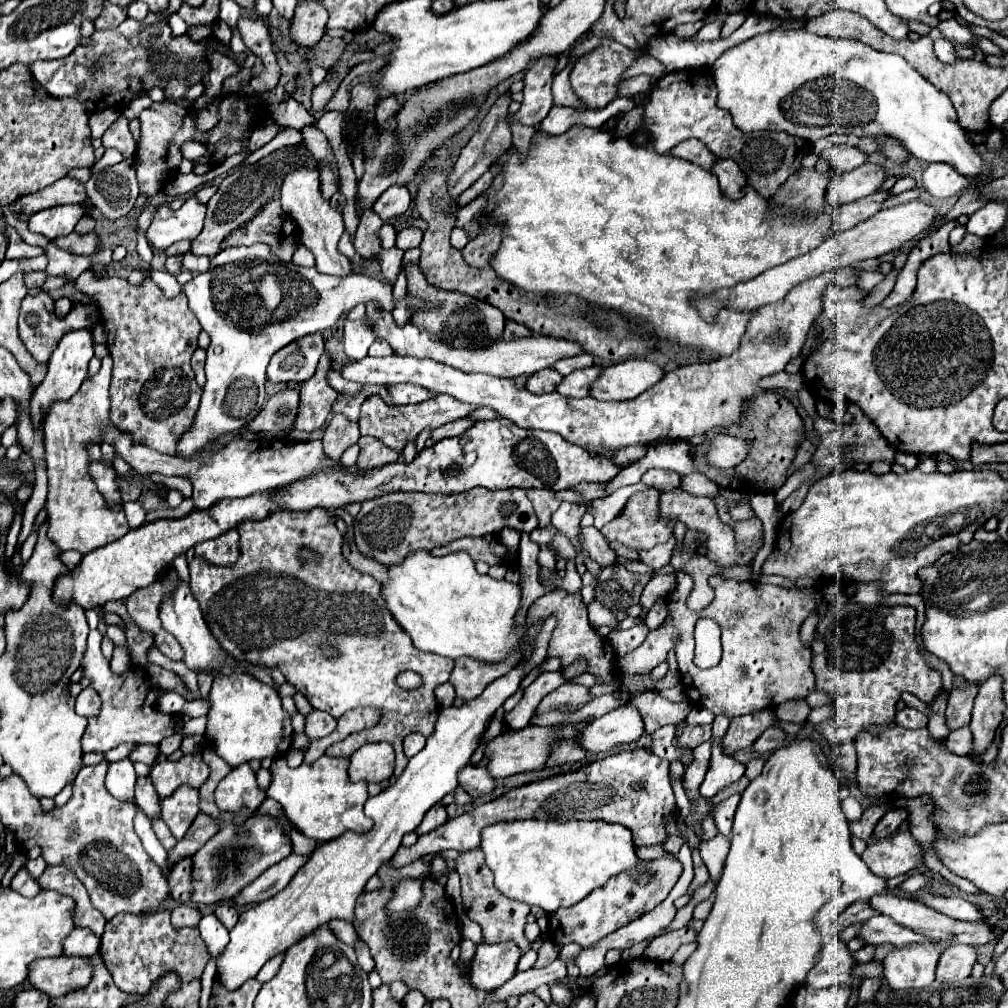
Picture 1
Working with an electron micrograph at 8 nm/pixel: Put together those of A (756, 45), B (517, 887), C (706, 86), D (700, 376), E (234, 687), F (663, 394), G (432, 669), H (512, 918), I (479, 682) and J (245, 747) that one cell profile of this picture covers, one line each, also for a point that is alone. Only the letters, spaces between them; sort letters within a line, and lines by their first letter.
A
B
C
D F
E J
G
H
I

